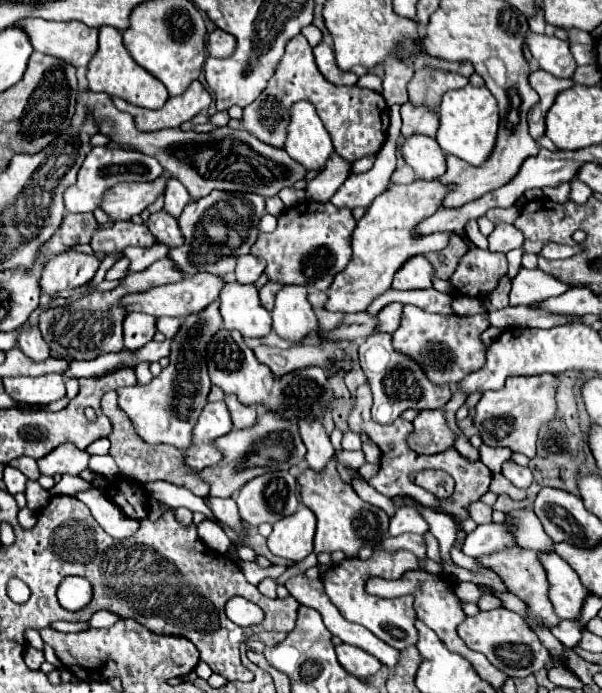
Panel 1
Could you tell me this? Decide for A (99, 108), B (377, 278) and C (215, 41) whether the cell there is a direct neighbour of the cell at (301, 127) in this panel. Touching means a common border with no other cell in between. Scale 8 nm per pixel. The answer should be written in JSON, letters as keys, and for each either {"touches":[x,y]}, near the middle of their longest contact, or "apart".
{"A":{"touches":[294,159]},"B":"apart","C":"apart"}

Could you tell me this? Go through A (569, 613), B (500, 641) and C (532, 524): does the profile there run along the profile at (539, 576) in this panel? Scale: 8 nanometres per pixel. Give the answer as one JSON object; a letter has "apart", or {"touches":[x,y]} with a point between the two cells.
{"A":{"touches":[549,587]},"B":{"touches":[528,624]},"C":{"touches":[527,548]}}

